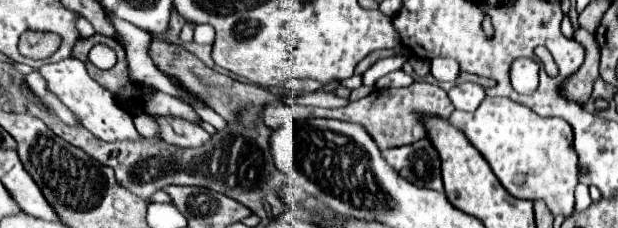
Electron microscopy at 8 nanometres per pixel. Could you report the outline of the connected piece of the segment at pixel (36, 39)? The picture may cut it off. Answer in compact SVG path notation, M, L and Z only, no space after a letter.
M24 33L20 37L20 53L32 59L48 59L58 49L56 33Z

